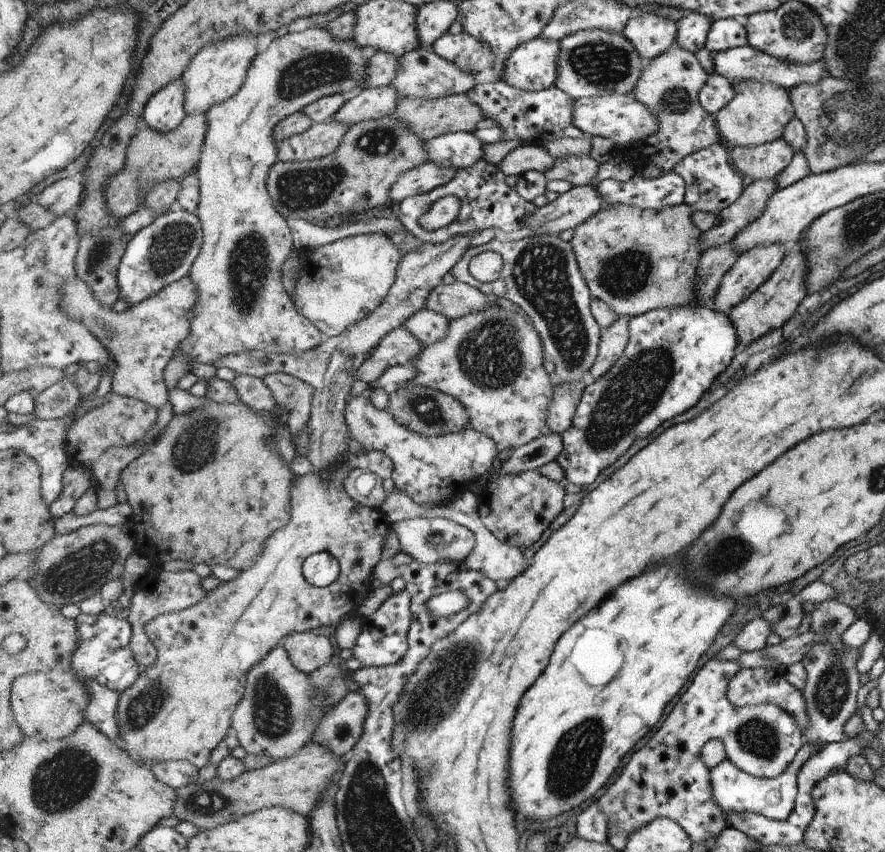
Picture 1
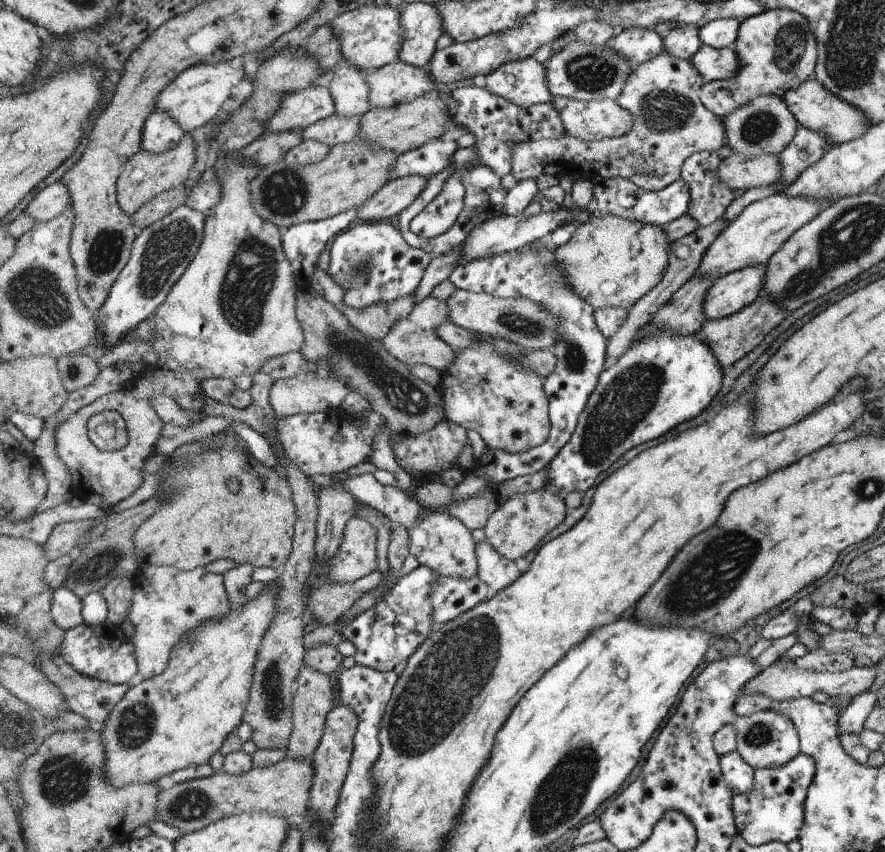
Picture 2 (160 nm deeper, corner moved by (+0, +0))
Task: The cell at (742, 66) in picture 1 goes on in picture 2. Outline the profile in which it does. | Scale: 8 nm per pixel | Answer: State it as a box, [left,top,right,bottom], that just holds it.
[689,45,740,83]

